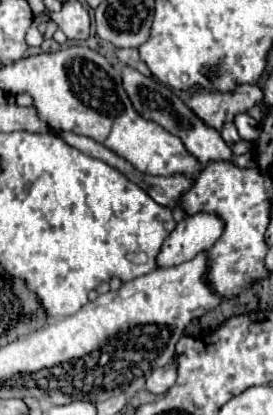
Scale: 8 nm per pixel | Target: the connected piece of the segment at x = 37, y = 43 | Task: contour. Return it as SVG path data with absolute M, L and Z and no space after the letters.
M35 17L32 22L32 29L28 31L28 35L26 35L26 41L28 41L28 45L32 47L40 47L44 36L38 29L38 23L40 23L40 17Z

